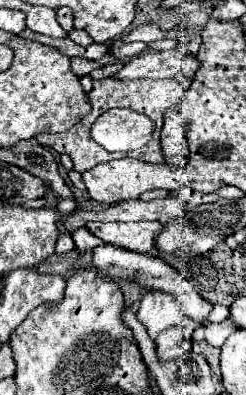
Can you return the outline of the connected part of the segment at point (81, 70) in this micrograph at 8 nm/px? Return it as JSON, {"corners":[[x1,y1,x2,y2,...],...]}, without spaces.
{"corners":[[72,58,72,70,76,76,86,76,90,74,96,66,100,66,98,62,94,60,86,60,86,58]]}

